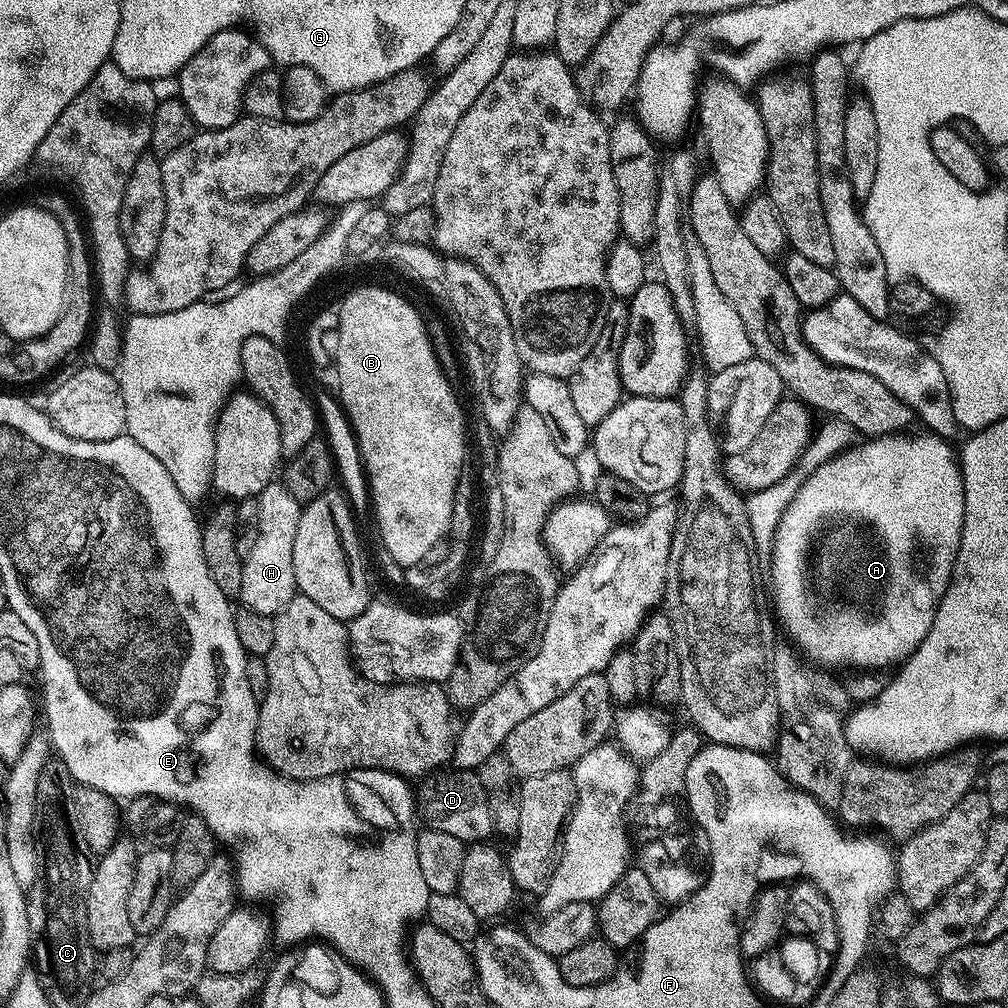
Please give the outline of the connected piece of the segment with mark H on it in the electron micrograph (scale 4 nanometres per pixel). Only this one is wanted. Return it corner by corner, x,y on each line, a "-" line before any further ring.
273,482
264,487
256,497
258,502
258,539
250,554
243,557
242,590
238,597
239,603
250,610
258,610
258,614
275,617
298,594
296,579
294,578
294,534
298,531
298,518
302,507
301,501
290,494
290,490
283,482

